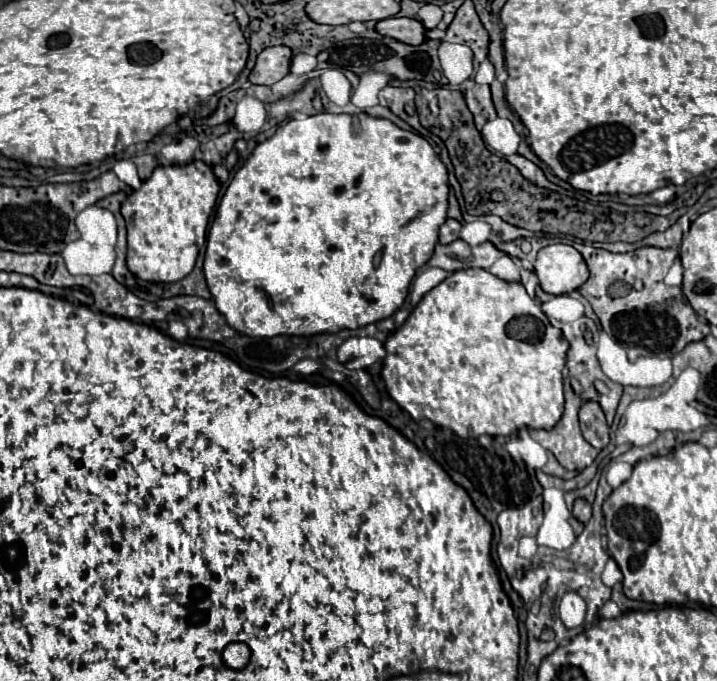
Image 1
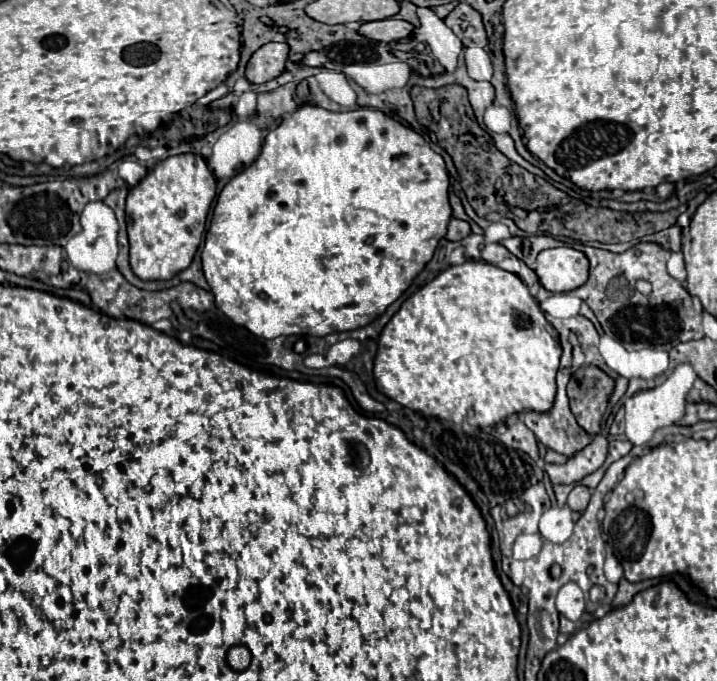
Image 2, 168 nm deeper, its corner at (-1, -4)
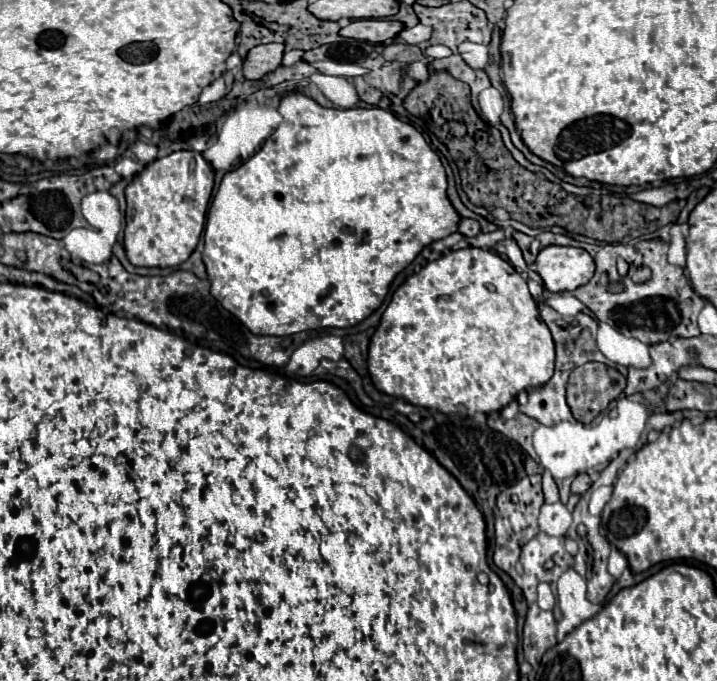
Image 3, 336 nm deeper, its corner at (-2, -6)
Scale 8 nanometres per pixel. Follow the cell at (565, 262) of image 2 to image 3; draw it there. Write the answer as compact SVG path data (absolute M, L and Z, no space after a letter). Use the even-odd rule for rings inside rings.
M550 245L538 253L536 271L548 291L574 291L592 279L594 259L584 249Z

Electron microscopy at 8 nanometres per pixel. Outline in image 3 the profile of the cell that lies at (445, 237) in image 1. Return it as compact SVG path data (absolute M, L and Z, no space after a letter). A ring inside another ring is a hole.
M460 219L458 233L462 233L464 237L476 237L480 233L480 225L474 219Z

